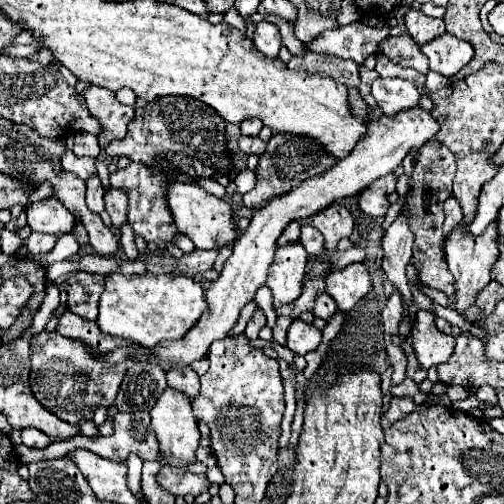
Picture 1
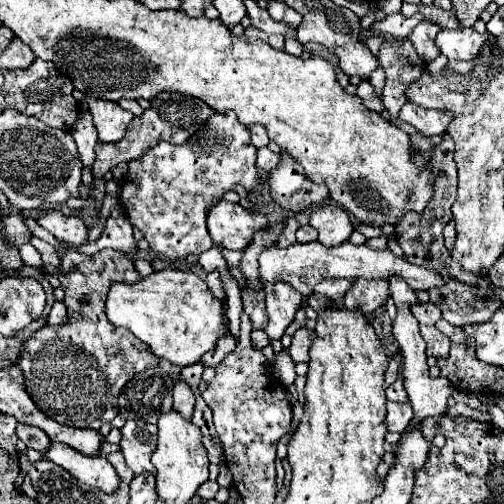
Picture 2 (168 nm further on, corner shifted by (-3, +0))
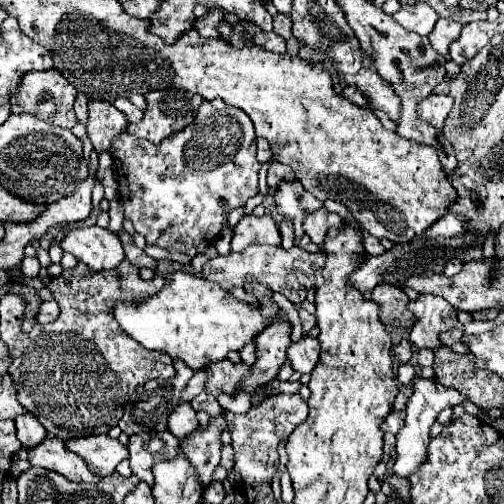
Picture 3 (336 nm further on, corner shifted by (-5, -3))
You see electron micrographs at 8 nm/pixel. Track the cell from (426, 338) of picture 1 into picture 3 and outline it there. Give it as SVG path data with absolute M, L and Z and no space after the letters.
M421 294L415 302L409 302L409 310L415 314L415 324L411 328L411 342L415 348L439 350L439 334L455 328L457 310L447 304L447 300L431 294Z

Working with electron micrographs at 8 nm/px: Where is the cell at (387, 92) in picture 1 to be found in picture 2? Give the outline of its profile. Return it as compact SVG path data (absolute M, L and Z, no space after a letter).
M361 81L359 85L357 85L357 97L361 99L361 103L369 109L369 111L377 111L377 113L381 113L385 107L383 107L383 101L375 95L375 91L373 91L373 85L369 83L369 81Z

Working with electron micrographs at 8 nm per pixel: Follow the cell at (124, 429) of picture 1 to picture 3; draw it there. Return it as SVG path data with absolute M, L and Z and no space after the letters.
M169 430L165 432L141 432L129 436L129 460L131 472L153 486L151 466L161 460L171 460L177 456L179 438L175 438Z

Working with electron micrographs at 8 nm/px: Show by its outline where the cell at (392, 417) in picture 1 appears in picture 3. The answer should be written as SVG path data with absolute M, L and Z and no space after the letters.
M391 412L391 414L383 420L381 428L383 428L383 432L397 434L397 432L399 432L399 428L401 428L403 424L405 424L405 412Z

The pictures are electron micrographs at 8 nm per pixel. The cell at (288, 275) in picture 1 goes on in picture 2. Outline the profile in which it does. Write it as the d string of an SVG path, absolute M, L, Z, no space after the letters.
M265 285L265 295L267 295L267 315L269 323L265 325L265 333L269 341L281 339L285 329L291 325L297 309L303 303L303 297L299 293L293 293L289 285Z

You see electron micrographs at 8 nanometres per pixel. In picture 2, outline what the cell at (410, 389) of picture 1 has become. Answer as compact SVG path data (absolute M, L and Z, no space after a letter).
M401 377L391 387L387 387L387 399L395 401L395 403L405 403L407 401L407 393L403 389L403 379Z

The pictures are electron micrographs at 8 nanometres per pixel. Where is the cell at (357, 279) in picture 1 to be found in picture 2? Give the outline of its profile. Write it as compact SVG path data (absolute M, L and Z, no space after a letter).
M355 281L353 289L345 295L345 307L355 309L361 307L363 313L371 315L379 307L383 307L389 299L389 283L387 281Z

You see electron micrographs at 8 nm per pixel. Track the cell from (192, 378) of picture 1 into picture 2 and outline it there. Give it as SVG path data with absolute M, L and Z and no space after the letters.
M177 381L173 387L173 409L187 421L193 417L193 407L195 407L195 395L191 387L185 381Z

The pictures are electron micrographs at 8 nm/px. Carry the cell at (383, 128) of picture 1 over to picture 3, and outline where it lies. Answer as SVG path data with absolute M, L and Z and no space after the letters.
M431 94L429 98L425 98L419 106L417 106L417 112L423 120L427 120L431 126L435 128L443 128L443 122L445 118L449 116L451 112L451 106L453 106L453 100L451 96L435 96Z

